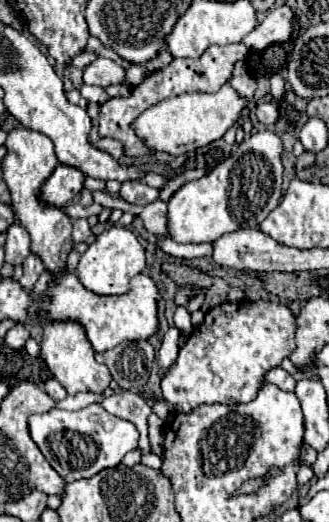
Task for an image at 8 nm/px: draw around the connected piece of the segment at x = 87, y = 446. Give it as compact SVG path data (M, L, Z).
M92 404L78 412L52 408L46 414L34 414L30 418L30 436L50 466L66 482L90 478L104 468L114 468L120 464L126 452L138 446L136 426L128 420L108 414L100 404Z

